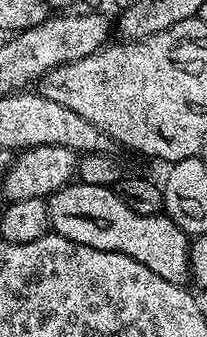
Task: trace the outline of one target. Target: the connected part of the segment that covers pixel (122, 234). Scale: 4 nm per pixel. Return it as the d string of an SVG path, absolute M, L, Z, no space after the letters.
M79 182L68 184L47 197L47 201L50 228L55 235L70 238L70 242L78 242L94 250L126 254L126 258L142 262L146 270L154 270L154 274L158 274L158 278L166 278L166 282L174 282L181 286L189 283L190 237L166 214L134 214L134 210L130 210L130 206L126 206L126 202L122 202L122 198L118 198L118 194L112 188Z

